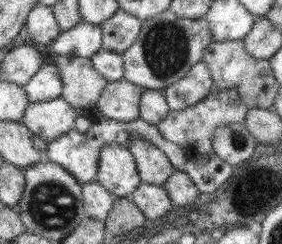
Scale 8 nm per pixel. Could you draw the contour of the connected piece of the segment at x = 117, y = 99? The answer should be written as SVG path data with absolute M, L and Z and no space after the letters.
M125 78L109 81L103 90L102 98L98 101L101 115L130 122L140 118L140 103L146 88L139 84L131 83Z

